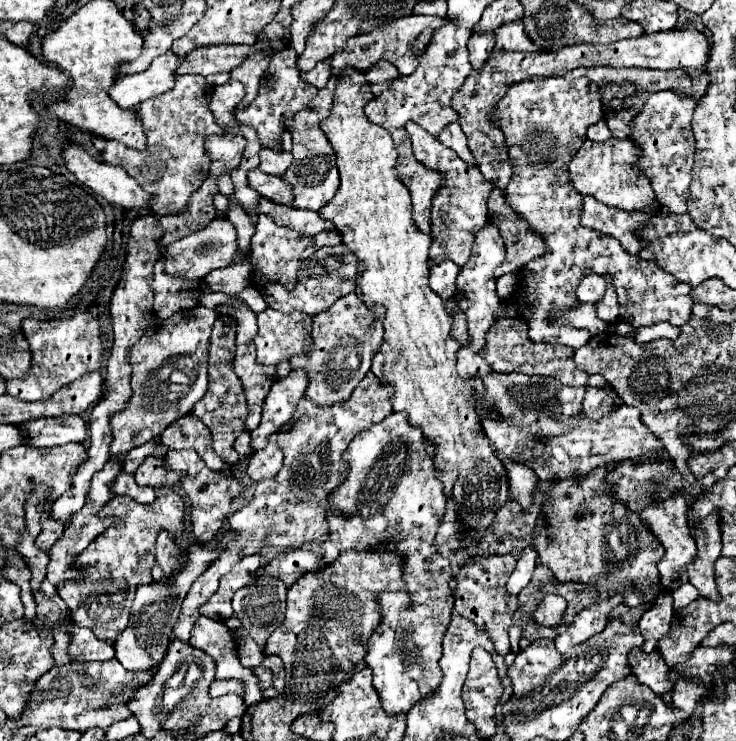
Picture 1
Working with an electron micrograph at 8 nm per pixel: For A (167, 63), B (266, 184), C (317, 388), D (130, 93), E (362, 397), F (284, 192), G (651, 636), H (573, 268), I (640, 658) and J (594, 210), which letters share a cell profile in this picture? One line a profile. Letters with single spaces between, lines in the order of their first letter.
A D
B F
C
E
G
H
I
J

